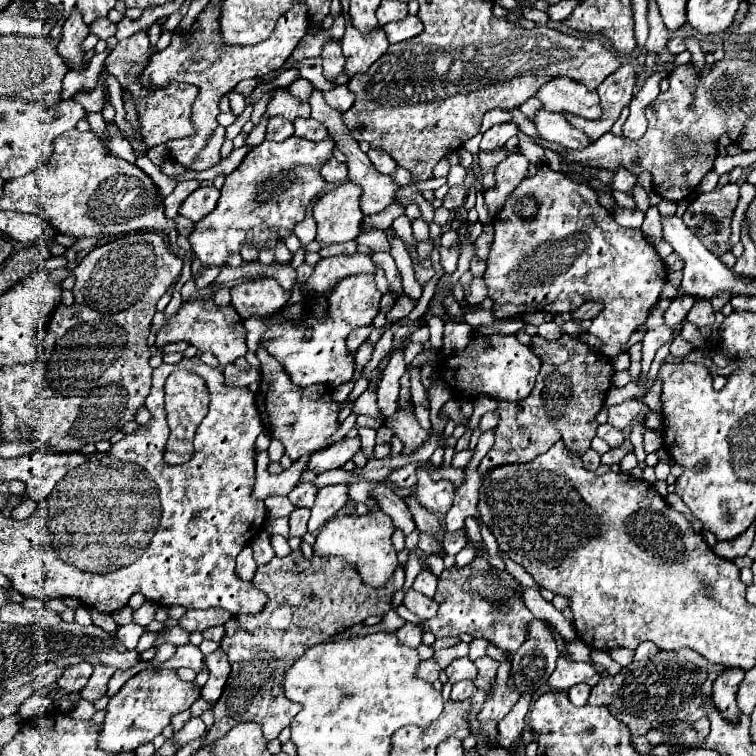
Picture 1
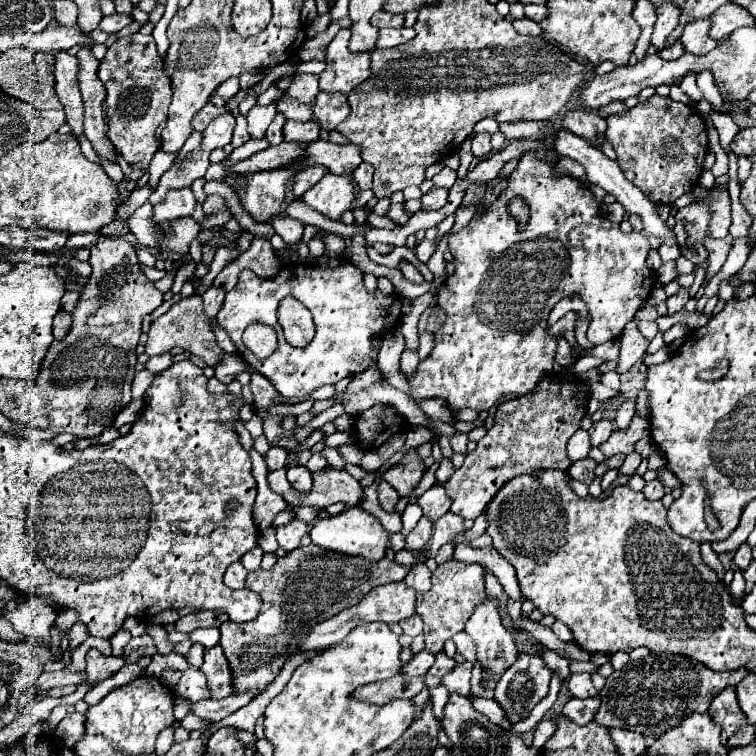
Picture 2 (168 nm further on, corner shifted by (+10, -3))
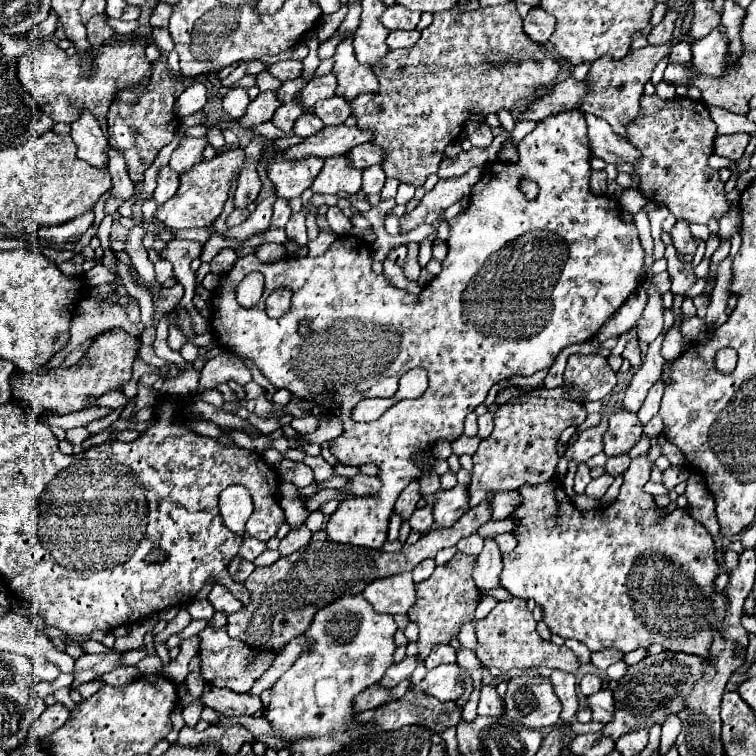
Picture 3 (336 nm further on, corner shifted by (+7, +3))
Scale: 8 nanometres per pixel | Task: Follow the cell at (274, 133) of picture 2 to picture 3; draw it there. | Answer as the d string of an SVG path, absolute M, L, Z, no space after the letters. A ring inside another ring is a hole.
M290 101L290 103L284 103L284 105L280 105L280 107L276 109L276 115L272 117L272 123L274 123L280 131L292 131L294 121L296 121L302 113L304 113L304 109L302 109L298 103Z

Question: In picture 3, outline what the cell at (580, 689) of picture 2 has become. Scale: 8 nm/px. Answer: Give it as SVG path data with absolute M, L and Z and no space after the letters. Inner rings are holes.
M584 675L582 677L582 681L580 681L580 691L588 697L588 695L592 695L592 693L596 693L596 691L600 691L602 689L602 679L598 677L598 675Z

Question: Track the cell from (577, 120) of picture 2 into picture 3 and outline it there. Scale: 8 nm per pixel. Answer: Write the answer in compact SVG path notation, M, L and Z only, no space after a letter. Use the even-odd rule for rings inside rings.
M584 115L586 125L588 125L588 141L590 149L596 157L604 159L606 163L630 163L640 157L640 151L634 149L626 139L616 135L604 119L598 119L594 115Z

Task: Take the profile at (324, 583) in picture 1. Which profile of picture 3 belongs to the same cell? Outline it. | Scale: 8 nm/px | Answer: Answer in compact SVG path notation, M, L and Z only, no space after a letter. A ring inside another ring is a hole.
M488 497L478 507L468 509L452 527L432 529L424 533L414 545L404 545L398 553L386 553L382 549L366 549L356 545L340 545L334 541L310 541L300 551L294 551L288 557L280 557L268 567L256 567L252 575L244 581L252 593L252 603L240 611L228 615L228 635L232 639L244 641L248 647L280 651L288 641L302 635L316 611L344 595L360 595L364 587L376 579L390 577L396 573L412 571L422 559L436 557L440 549L456 545L462 537L476 533L480 525L490 519L490 501Z

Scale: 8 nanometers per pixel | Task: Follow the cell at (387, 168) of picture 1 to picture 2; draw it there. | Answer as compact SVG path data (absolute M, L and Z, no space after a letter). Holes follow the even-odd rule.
M361 163L355 171L353 171L353 179L357 181L357 185L361 189L371 189L371 181L373 181L373 167L369 167L367 163Z

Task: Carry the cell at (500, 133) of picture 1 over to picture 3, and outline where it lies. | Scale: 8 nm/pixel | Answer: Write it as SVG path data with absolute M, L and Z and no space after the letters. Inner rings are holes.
M480 125L480 129L476 129L468 139L472 141L472 145L474 145L474 147L486 149L486 147L492 143L494 135L492 135L492 131L490 131L490 127L488 127L488 125Z

